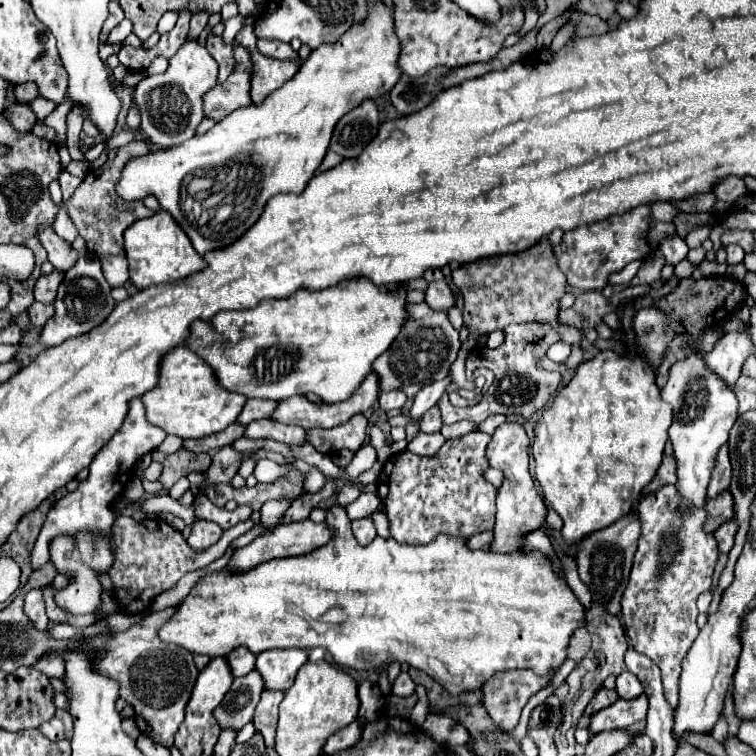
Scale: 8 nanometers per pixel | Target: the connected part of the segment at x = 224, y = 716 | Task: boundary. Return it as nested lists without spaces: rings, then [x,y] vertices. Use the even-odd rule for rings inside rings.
[[[257,671],[233,679],[233,685],[225,695],[223,705],[219,705],[213,711],[213,717],[219,723],[219,727],[239,733],[243,725],[247,725],[253,719],[253,711],[259,703],[261,691],[263,685],[261,685],[261,677],[257,677]]]

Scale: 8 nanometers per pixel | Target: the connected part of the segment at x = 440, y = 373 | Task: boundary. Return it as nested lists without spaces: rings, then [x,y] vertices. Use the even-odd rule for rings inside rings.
[[[425,303],[407,305],[405,309],[407,321],[403,325],[401,337],[397,337],[381,357],[377,357],[377,361],[373,363],[373,371],[379,377],[381,391],[399,389],[407,397],[415,397],[421,391],[421,387],[447,377],[449,367],[457,359],[461,343],[457,331],[453,329],[445,313],[433,313],[433,309],[429,309],[429,305]]]

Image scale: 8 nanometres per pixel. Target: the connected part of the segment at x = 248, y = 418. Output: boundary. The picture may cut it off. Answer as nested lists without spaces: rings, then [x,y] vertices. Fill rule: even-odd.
[[[247,399],[245,407],[241,411],[241,415],[237,417],[237,423],[241,425],[249,425],[257,419],[265,419],[269,417],[269,413],[273,413],[275,409],[275,401],[261,401],[261,399]]]

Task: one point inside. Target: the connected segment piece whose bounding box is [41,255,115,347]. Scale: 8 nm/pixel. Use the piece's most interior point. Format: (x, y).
(84, 301)

